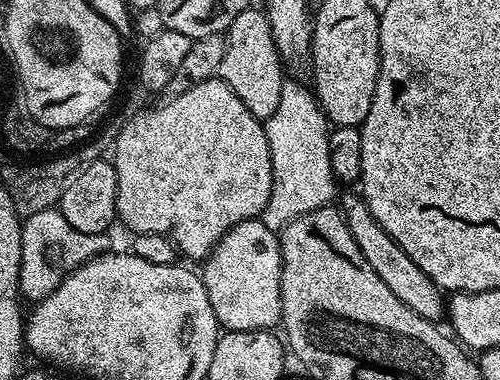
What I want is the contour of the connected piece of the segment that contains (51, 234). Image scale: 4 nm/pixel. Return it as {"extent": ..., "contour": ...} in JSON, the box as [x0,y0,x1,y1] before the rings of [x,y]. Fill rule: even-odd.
{"extent":[18,208,113,302],"contour":[[[58,208],[36,212],[35,215],[24,218],[21,226],[21,255],[20,255],[20,283],[18,292],[30,302],[41,301],[51,291],[57,289],[62,279],[78,269],[83,262],[93,257],[110,252],[113,241],[108,232],[89,233],[76,231],[67,219],[63,218]]]}

